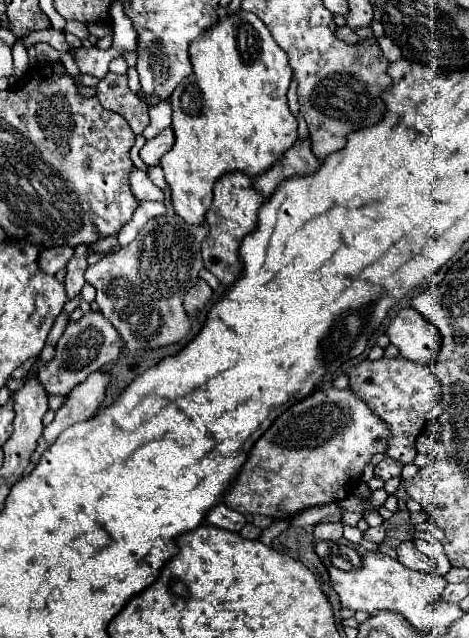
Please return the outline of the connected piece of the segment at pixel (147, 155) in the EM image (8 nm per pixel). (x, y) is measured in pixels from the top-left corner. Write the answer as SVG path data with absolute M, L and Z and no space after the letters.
M164 128L156 138L148 140L144 144L144 148L140 150L140 158L144 160L146 166L156 166L156 164L160 164L160 158L174 146L174 142L176 142L174 130Z

